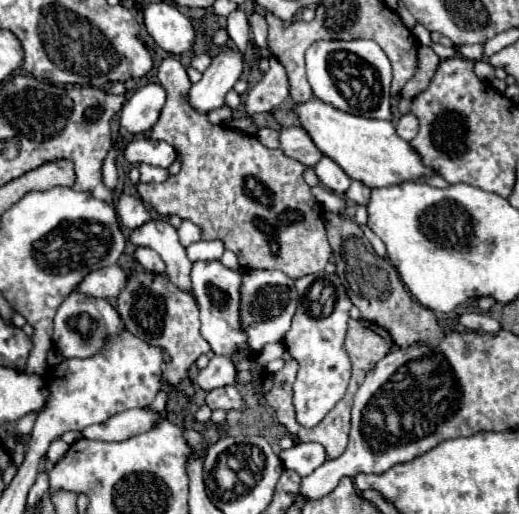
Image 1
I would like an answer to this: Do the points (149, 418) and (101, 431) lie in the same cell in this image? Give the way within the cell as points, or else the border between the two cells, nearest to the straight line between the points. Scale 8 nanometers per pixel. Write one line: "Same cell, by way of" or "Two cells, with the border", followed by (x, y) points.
Same cell, by way of (123, 421)

